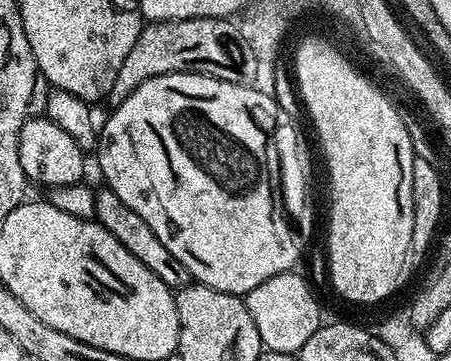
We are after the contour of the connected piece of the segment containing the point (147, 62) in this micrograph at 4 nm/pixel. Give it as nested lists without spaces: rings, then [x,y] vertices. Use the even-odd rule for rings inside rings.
[[[199,16],[185,20],[157,20],[141,27],[138,42],[126,54],[118,78],[109,90],[106,100],[109,105],[121,104],[142,82],[155,76],[165,76],[175,72],[193,72],[222,82],[251,85],[255,78],[255,60],[248,45],[248,36],[232,25],[233,21],[218,16]]]

